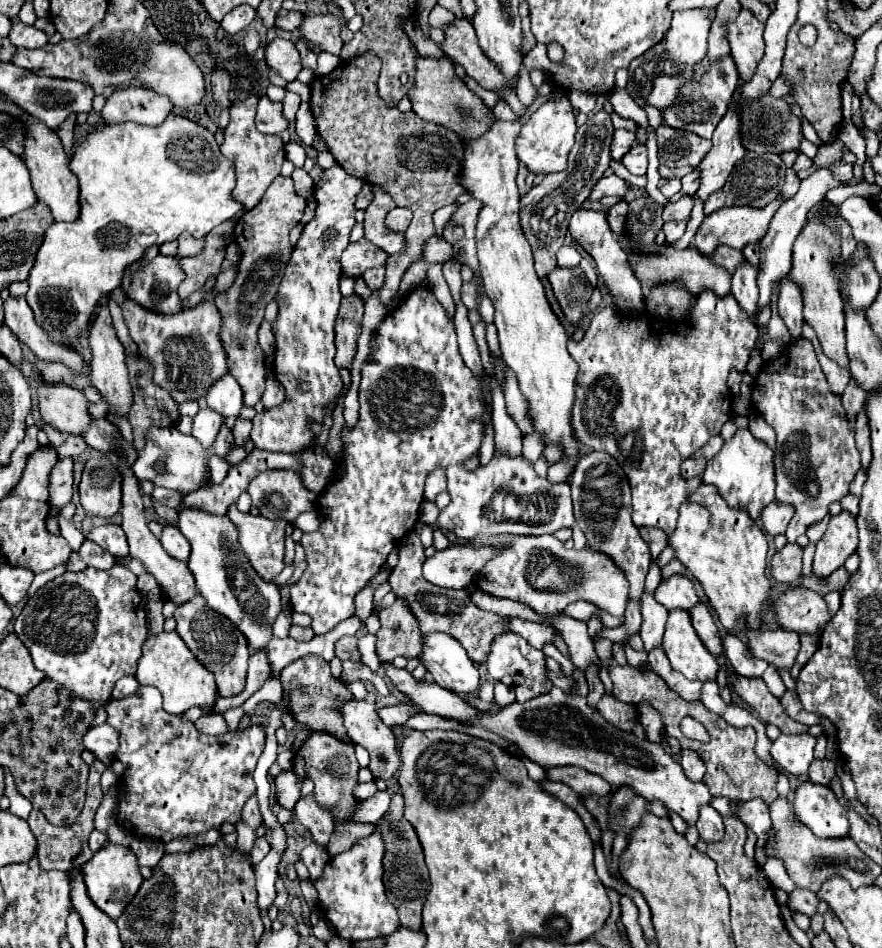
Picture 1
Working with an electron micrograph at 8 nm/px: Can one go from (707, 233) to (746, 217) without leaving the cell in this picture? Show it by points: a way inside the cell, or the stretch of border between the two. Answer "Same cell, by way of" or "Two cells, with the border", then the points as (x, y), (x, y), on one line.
Same cell, by way of (725, 217)

